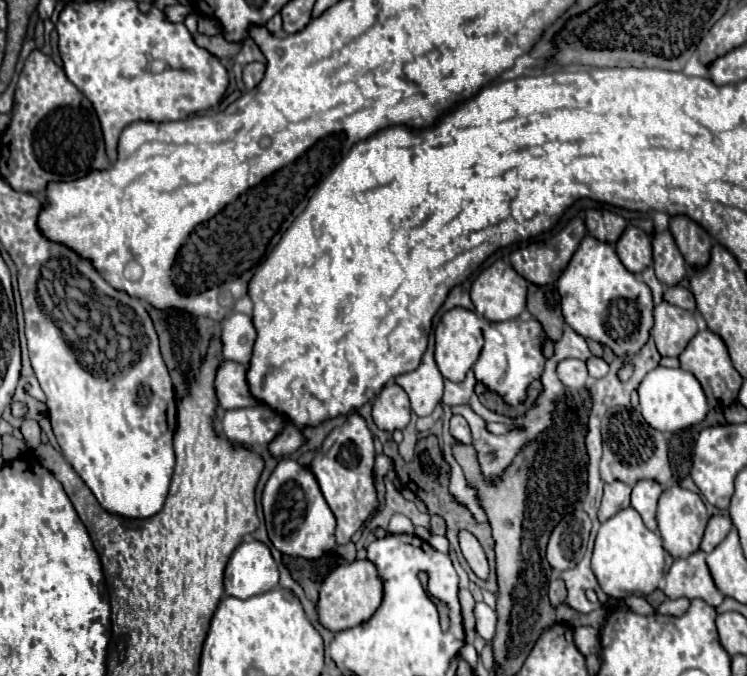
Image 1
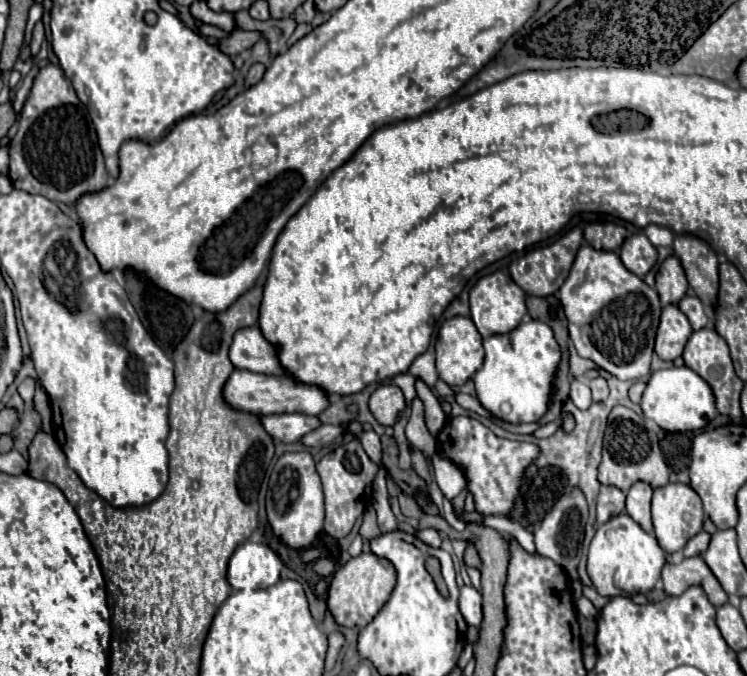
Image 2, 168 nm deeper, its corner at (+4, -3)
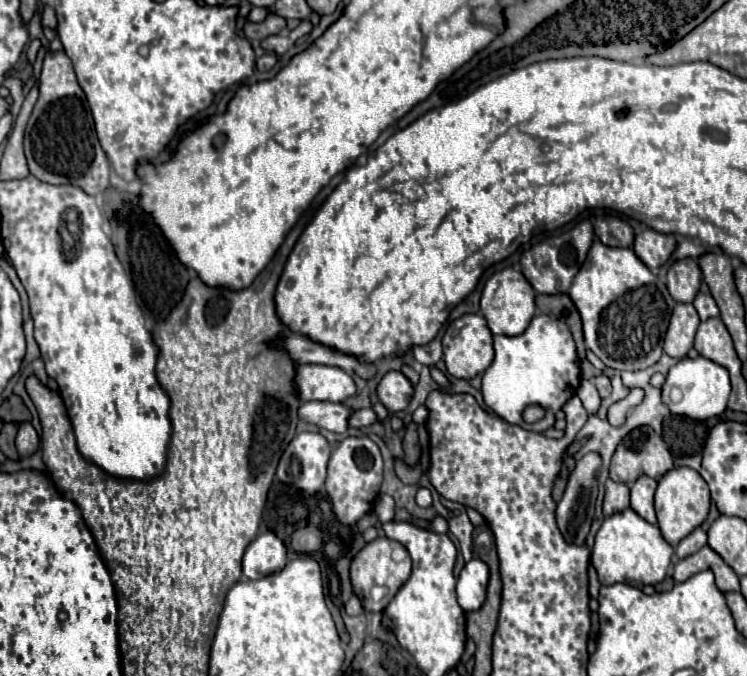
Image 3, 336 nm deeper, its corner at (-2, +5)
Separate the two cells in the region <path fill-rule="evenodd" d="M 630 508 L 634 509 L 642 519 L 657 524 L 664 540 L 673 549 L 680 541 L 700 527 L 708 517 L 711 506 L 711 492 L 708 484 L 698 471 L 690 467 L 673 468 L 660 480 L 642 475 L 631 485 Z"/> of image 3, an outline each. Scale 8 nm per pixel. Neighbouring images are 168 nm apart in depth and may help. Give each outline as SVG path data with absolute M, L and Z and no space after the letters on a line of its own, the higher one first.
M690 467L673 468L657 480L655 491L655 511L657 527L659 527L664 540L673 549L680 541L690 535L694 529L700 527L708 517L711 506L711 492L708 484L698 471Z
M642 475L631 485L630 508L634 509L642 519L657 524L657 515L655 511L655 491L657 480L652 477Z

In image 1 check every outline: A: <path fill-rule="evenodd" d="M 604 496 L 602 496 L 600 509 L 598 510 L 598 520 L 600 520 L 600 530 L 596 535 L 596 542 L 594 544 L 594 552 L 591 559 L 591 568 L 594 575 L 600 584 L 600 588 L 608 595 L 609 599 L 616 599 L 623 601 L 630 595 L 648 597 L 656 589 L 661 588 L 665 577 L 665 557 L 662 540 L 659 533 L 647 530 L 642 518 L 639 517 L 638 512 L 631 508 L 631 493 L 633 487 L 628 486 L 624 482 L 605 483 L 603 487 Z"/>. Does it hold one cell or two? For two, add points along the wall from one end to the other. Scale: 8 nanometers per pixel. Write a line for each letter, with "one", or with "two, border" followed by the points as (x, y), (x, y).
A: two, border (630, 507), (620, 509), (601, 523)

